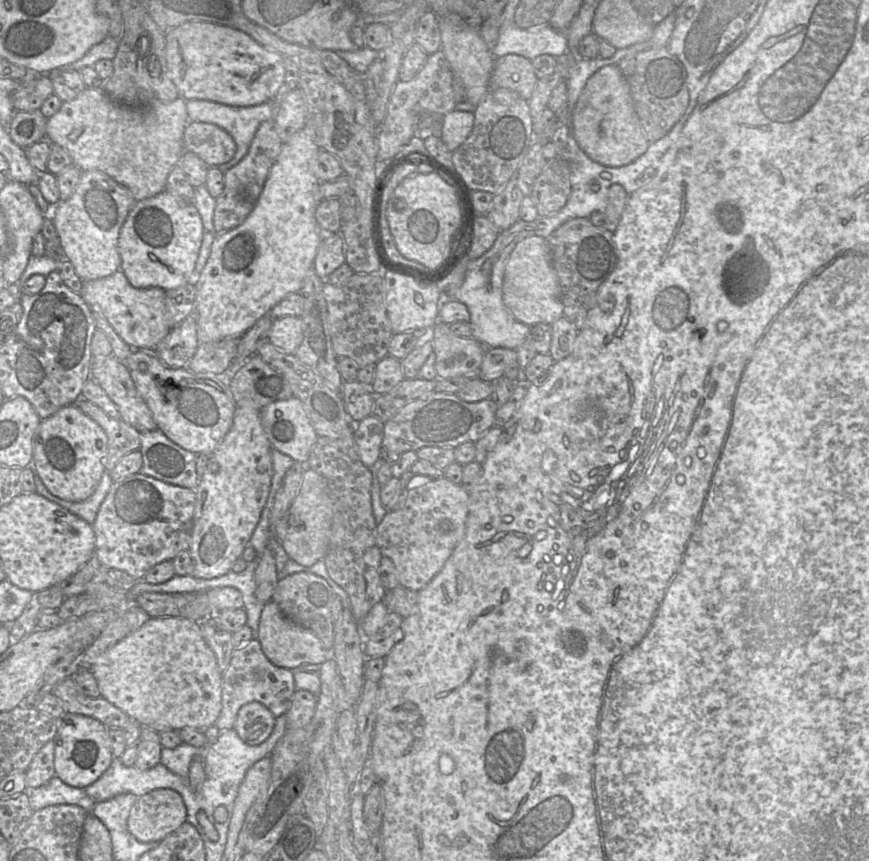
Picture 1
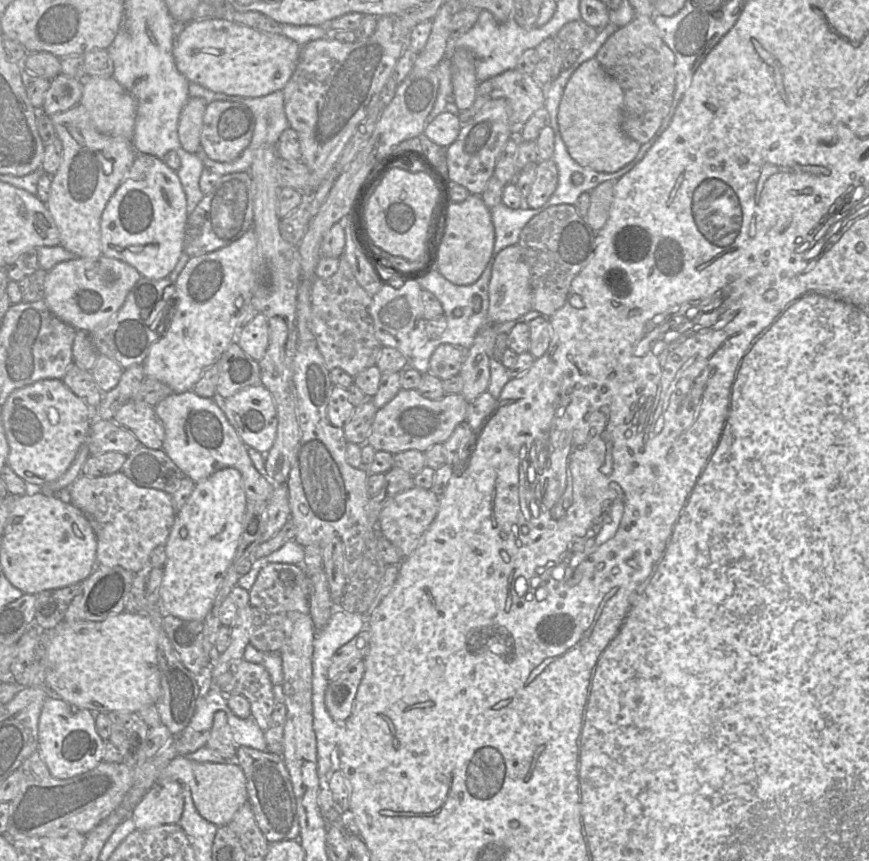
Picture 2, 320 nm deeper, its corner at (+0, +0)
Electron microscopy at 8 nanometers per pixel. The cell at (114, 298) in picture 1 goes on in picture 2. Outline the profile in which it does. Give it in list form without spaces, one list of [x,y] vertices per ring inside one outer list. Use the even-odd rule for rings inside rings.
[[[105,255],[97,259],[75,257],[47,271],[42,299],[56,317],[76,330],[90,333],[118,312],[141,277],[133,266]]]

